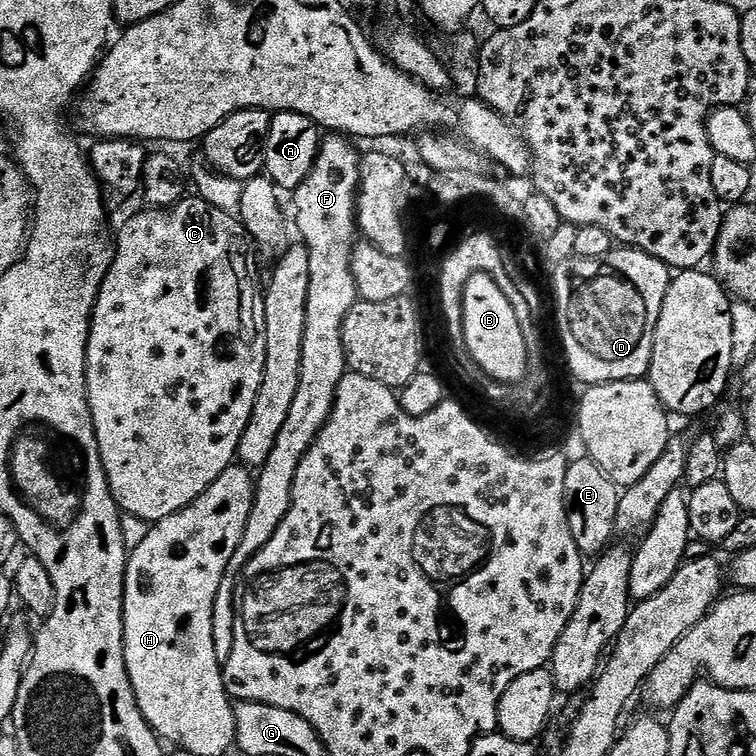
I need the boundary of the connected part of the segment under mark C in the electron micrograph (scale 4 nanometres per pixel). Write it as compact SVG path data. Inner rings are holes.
M185 198L173 204L170 208L153 207L152 212L140 212L137 216L132 216L124 224L124 229L118 232L118 243L116 244L116 257L106 274L106 278L100 287L100 293L96 299L96 305L92 311L92 329L88 332L88 405L90 414L94 422L94 434L98 438L98 450L102 458L102 466L106 470L108 485L112 491L112 496L116 500L116 505L121 513L136 515L140 519L149 522L164 520L167 516L173 516L175 512L181 512L187 504L193 504L202 493L205 492L216 480L223 477L226 469L233 467L240 451L242 434L250 422L250 414L254 410L254 402L258 398L258 390L262 386L262 378L266 370L266 318L264 317L264 292L256 285L256 276L252 273L252 248L248 231L239 219L232 212L218 210L218 206L211 205L210 202L201 198Z

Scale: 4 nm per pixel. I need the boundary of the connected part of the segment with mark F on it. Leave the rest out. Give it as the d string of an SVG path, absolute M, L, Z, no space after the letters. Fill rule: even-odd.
M325 135L310 174L294 193L299 239L310 254L310 290L306 304L306 330L302 336L302 370L298 378L298 394L294 394L290 414L286 414L286 422L274 442L274 450L270 450L270 458L266 458L258 470L257 476L260 477L255 477L252 509L242 542L238 550L234 550L234 558L230 558L230 566L226 566L226 574L214 598L214 654L222 662L228 660L234 650L238 581L248 561L268 548L270 538L274 538L282 526L292 505L298 466L302 466L302 460L326 426L334 410L338 386L349 371L342 326L346 322L346 314L350 314L360 299L358 286L354 282L352 252L358 243L357 195L360 191L362 157L352 144L355 143L343 135Z

